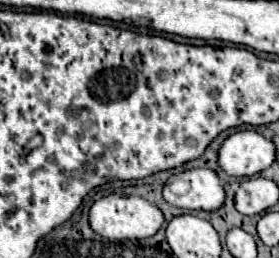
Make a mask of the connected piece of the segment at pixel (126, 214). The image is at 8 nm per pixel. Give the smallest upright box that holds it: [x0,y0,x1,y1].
[89,194,163,240]

